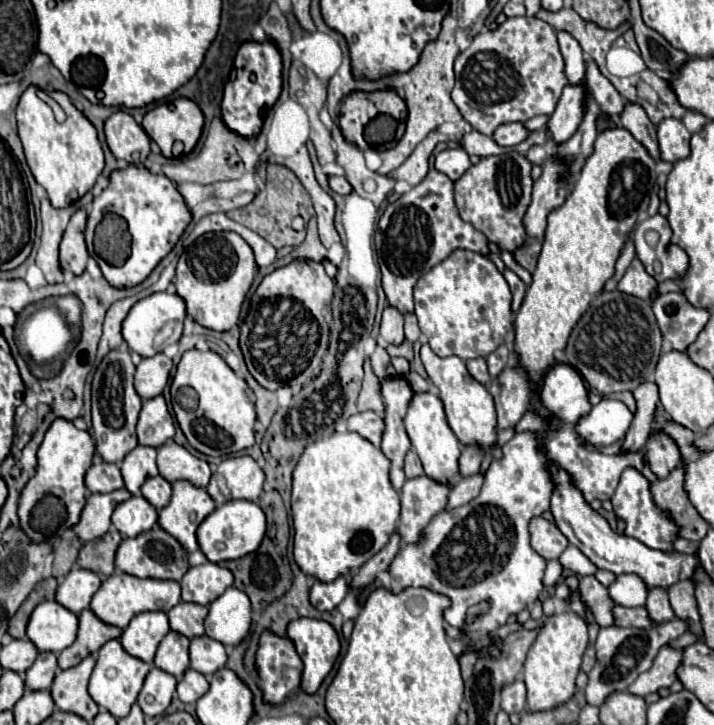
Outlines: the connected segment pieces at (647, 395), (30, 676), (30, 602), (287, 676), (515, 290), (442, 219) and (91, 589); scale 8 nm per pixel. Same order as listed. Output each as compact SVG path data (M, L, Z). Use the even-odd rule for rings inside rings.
M646 381L634 389L636 399L636 413L634 421L626 433L624 449L626 451L640 451L652 431L652 423L656 417L656 407L660 403L658 399L658 385L654 381Z
M40 653L34 665L26 671L26 679L24 679L26 687L32 691L50 689L56 669L58 669L58 657L54 653Z
M32 591L32 593L28 595L28 599L22 603L22 607L18 609L18 613L12 617L10 629L8 629L14 639L24 639L24 637L26 637L26 625L28 625L28 621L30 621L30 615L32 615L32 611L36 609L36 605L42 603L42 601L46 601L46 599L44 599L42 595L38 595L36 591Z
M262 633L256 667L260 673L258 685L264 691L264 699L270 703L282 703L294 689L300 687L302 661L286 637Z
M504 269L504 279L508 281L510 291L512 291L512 313L518 313L518 309L524 301L524 295L526 295L526 285L510 269Z
M430 169L424 181L412 191L404 193L398 201L390 203L378 221L376 251L382 269L382 287L388 303L400 313L412 313L412 293L416 281L428 273L430 267L450 257L456 249L468 249L484 257L490 255L488 239L458 215L454 203L454 183L440 171Z
M74 567L58 585L56 601L72 613L80 615L84 609L90 607L90 599L100 589L100 585L102 579L94 571Z

